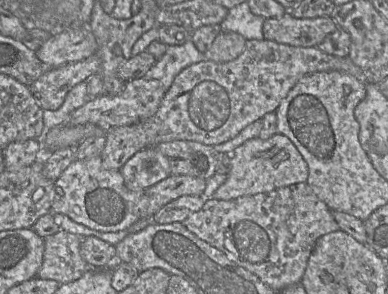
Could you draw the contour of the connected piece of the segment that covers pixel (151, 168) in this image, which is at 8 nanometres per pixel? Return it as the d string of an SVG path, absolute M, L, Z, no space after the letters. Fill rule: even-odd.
M154 147L144 148L135 153L120 169L126 187L136 193L170 176L167 159Z

